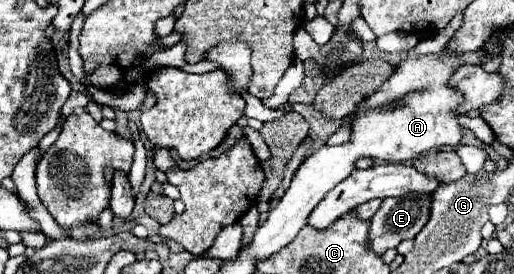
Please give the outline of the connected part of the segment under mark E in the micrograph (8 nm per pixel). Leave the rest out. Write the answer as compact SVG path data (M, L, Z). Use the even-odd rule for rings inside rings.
M403 195L383 199L381 209L371 219L371 249L383 255L403 239L415 239L431 217L431 195Z

